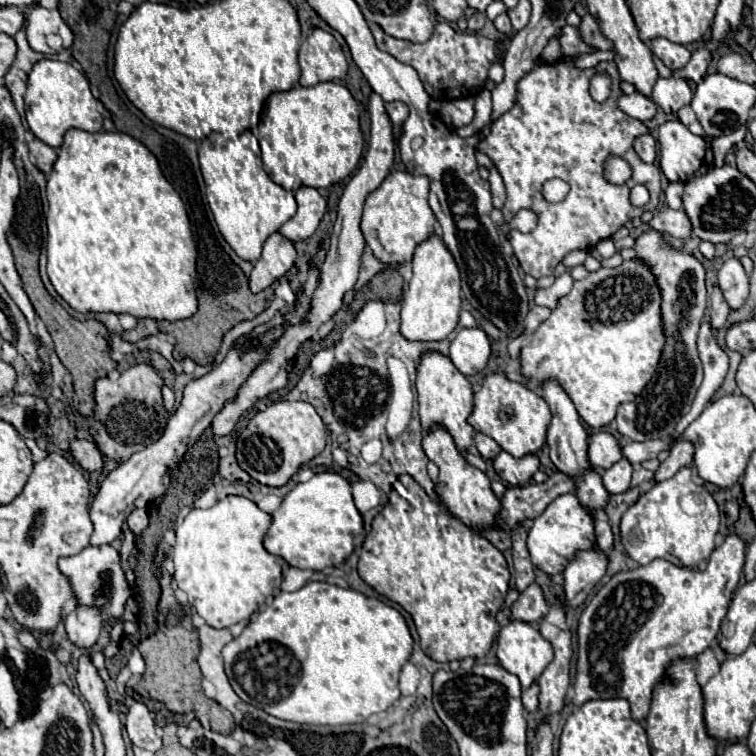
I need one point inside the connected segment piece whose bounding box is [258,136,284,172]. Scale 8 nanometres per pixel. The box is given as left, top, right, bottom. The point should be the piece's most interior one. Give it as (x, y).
(271, 162)

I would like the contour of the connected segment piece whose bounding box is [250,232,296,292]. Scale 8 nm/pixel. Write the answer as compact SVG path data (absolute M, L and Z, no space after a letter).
M274 232L266 242L262 256L254 264L254 270L250 274L250 290L262 292L266 290L274 280L284 276L296 260L296 250L290 240L286 240L282 234Z

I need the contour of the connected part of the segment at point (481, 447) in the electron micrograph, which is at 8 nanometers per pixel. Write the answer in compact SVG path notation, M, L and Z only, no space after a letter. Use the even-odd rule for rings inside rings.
M476 432L476 436L474 436L474 444L476 444L476 448L478 448L478 452L482 454L484 460L496 458L500 454L500 450L502 450L492 438L488 438L486 434L480 434L480 432Z

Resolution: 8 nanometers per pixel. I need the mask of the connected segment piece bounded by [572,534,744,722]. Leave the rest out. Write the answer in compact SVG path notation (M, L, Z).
M730 534L724 538L708 562L704 572L678 568L666 560L654 560L636 570L620 572L612 576L584 608L578 624L578 676L574 684L574 706L582 706L586 700L624 698L630 702L634 720L642 722L648 716L652 690L666 678L666 670L672 660L696 658L714 640L720 630L720 622L726 616L732 594L740 582L744 566L744 542Z

